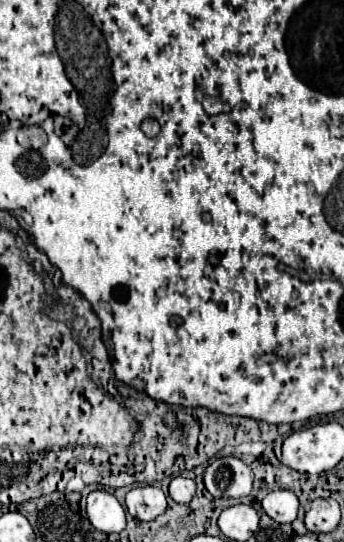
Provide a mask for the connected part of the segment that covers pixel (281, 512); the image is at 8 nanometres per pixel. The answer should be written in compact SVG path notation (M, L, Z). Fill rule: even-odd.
M275 489L265 495L263 509L277 523L293 523L299 513L299 499L289 489Z

